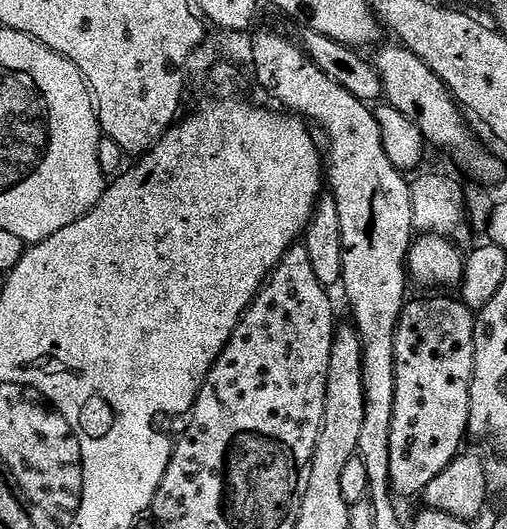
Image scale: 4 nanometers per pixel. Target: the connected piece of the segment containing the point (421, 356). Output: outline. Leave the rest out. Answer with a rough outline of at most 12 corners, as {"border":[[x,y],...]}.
{"border":[[406,302],[391,486],[420,496],[462,454],[475,313]]}

